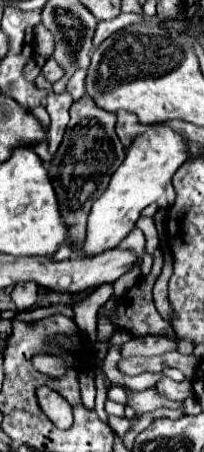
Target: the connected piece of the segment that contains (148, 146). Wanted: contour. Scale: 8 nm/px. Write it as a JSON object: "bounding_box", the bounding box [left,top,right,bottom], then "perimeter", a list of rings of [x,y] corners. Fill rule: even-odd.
{"bounding_box":[82,126,186,256],"perimeter":[[[154,126],[134,140],[126,150],[124,162],[112,174],[106,192],[94,202],[88,216],[88,232],[82,244],[82,254],[98,256],[106,250],[116,248],[136,226],[140,212],[156,202],[160,208],[168,208],[176,200],[172,186],[172,176],[186,162],[186,142],[184,138],[168,126]]]}

